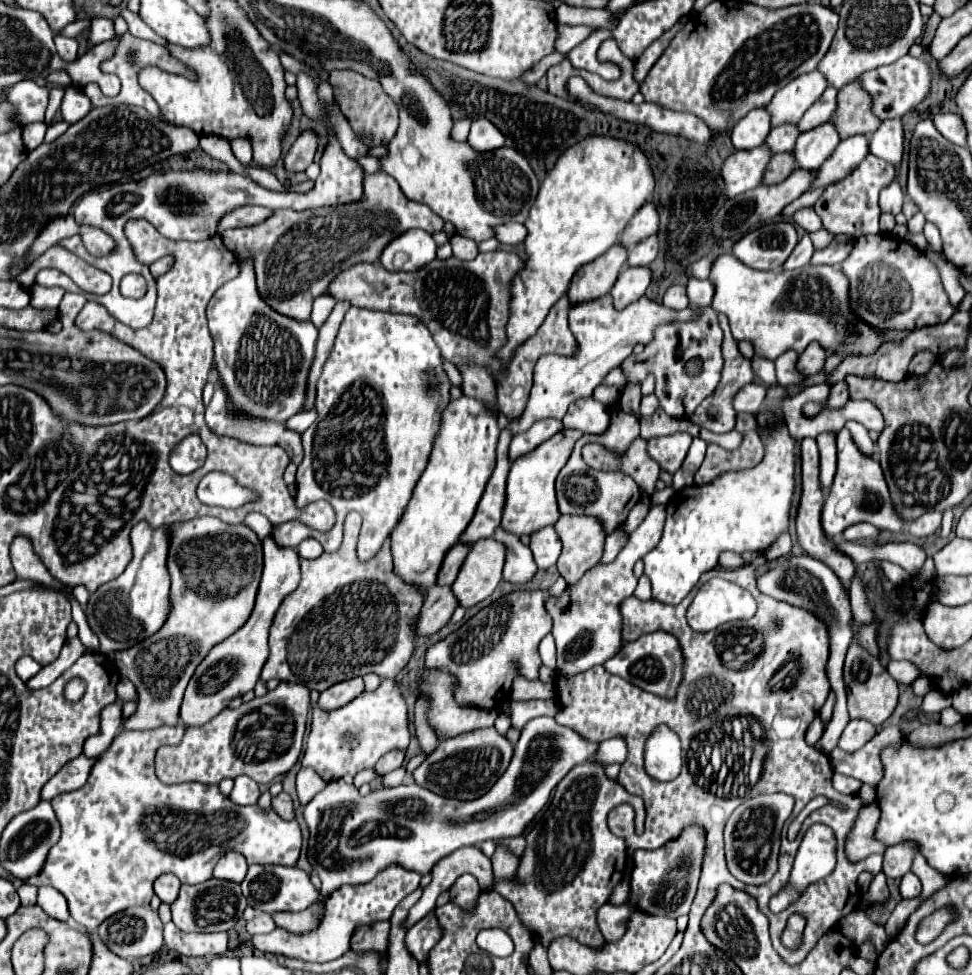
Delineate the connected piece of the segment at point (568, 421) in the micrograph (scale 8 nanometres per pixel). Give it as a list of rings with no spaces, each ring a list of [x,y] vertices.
[[[589,397],[589,399],[579,399],[569,407],[569,411],[563,417],[563,427],[577,429],[589,435],[599,435],[607,431],[609,421],[611,421],[609,407]]]

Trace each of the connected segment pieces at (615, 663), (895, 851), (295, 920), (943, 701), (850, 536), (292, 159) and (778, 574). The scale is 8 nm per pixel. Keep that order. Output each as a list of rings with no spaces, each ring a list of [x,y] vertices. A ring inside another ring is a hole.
[[[655,631],[655,633],[639,637],[637,641],[623,643],[623,649],[619,649],[619,653],[611,657],[611,661],[605,661],[603,667],[611,675],[619,675],[643,691],[655,693],[659,697],[675,697],[677,687],[681,683],[683,655],[681,655],[679,641],[673,635],[665,631]]]
[[[903,843],[891,845],[883,857],[883,873],[891,879],[899,879],[909,871],[911,859],[913,859],[911,845],[903,845]]]
[[[319,895],[319,899],[297,913],[273,913],[273,921],[277,927],[289,929],[293,933],[309,933],[311,929],[315,929],[315,925],[319,925],[319,913],[323,911],[323,901],[325,897]]]
[[[933,689],[933,691],[929,691],[929,693],[925,695],[921,709],[923,709],[925,713],[941,713],[941,711],[947,709],[947,707],[951,707],[951,697],[945,697],[945,695],[939,693],[937,689]]]
[[[857,523],[857,525],[851,525],[843,531],[843,539],[845,541],[861,541],[861,539],[877,539],[877,533],[879,529],[875,529],[871,523]]]
[[[311,131],[301,133],[285,155],[285,171],[305,173],[305,169],[313,163],[315,151],[317,151],[317,135]]]
[[[791,555],[785,559],[775,561],[769,571],[765,571],[763,575],[757,577],[757,585],[759,591],[765,595],[771,595],[779,601],[789,601],[797,607],[805,607],[809,611],[815,611],[817,615],[821,615],[827,623],[829,623],[829,637],[831,637],[831,657],[829,657],[829,665],[827,665],[827,675],[829,675],[829,683],[831,689],[837,693],[837,703],[833,709],[833,719],[827,725],[823,737],[819,739],[819,743],[815,745],[819,751],[823,753],[831,753],[837,747],[837,741],[845,729],[845,725],[849,723],[849,715],[847,715],[847,705],[845,705],[845,683],[843,679],[843,666],[845,653],[849,649],[851,643],[851,629],[849,629],[849,619],[851,619],[851,605],[849,599],[845,595],[845,589],[841,585],[841,581],[837,579],[837,575],[821,561],[811,559],[807,555]]]

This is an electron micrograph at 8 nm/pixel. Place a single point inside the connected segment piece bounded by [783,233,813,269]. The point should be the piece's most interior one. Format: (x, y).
(802, 253)

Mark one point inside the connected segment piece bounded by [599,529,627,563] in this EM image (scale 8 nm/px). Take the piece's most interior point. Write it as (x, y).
(614, 543)

